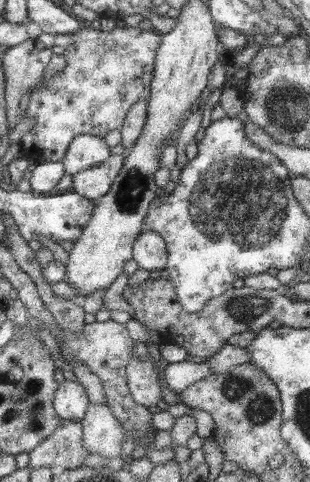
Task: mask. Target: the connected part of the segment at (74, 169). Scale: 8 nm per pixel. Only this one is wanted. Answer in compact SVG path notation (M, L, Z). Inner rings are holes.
M79 135L70 143L62 164L67 175L74 176L80 171L98 166L111 157L111 151L101 136Z

